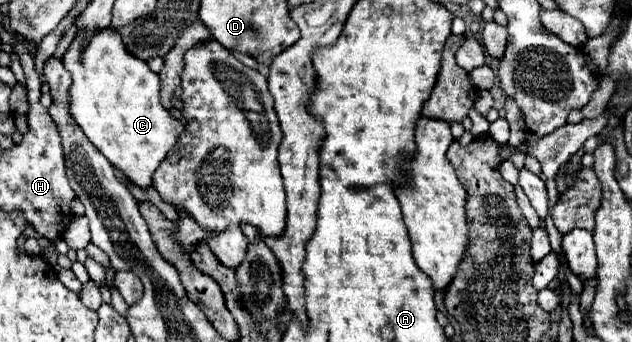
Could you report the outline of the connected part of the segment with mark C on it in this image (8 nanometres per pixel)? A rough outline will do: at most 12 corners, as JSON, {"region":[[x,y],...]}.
{"region":[[113,28],[63,64],[71,114],[131,182],[185,130]]}

